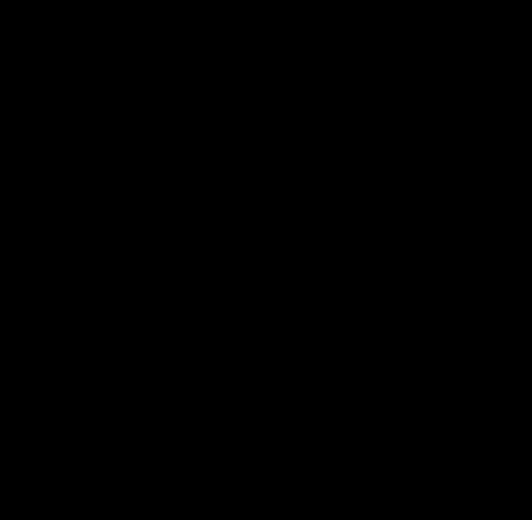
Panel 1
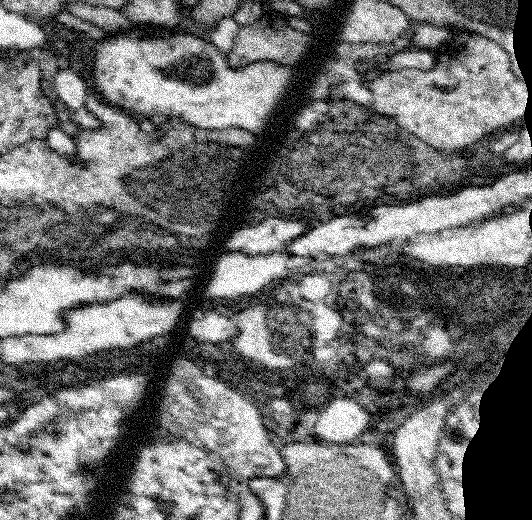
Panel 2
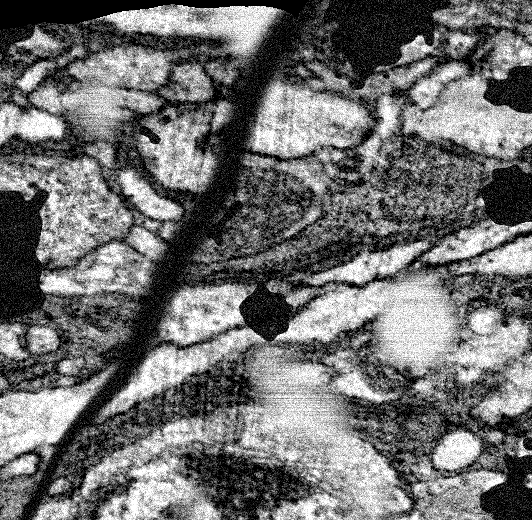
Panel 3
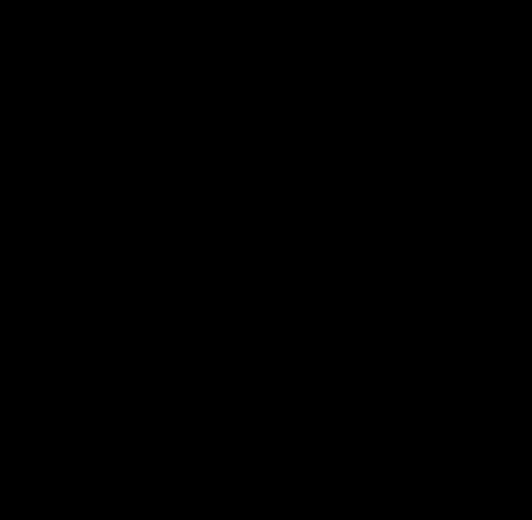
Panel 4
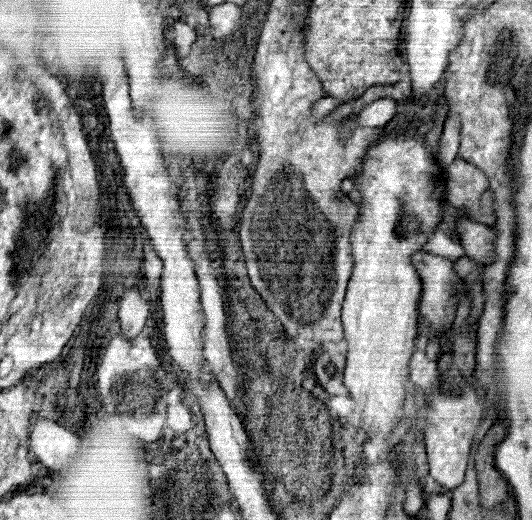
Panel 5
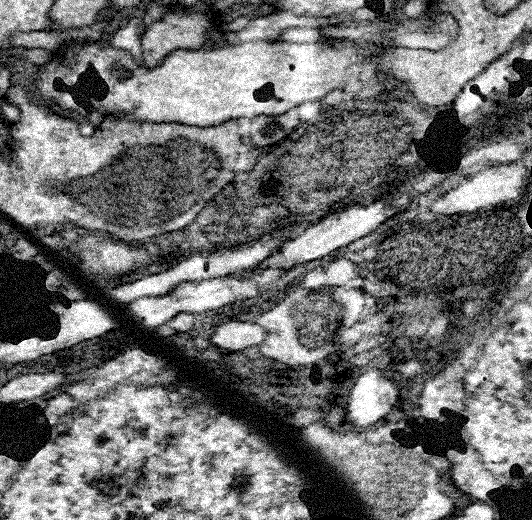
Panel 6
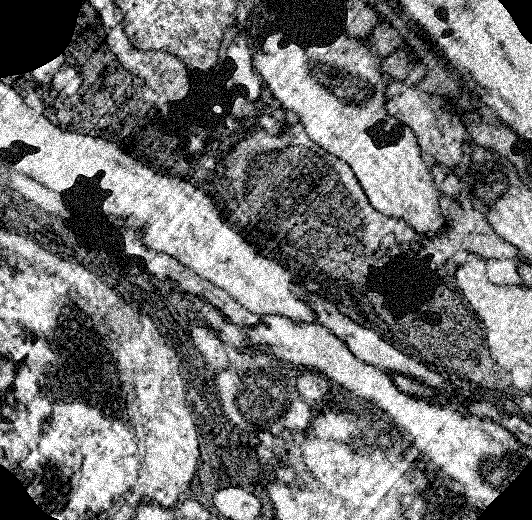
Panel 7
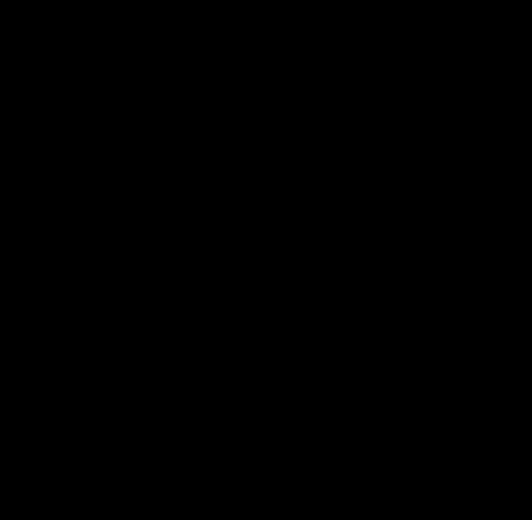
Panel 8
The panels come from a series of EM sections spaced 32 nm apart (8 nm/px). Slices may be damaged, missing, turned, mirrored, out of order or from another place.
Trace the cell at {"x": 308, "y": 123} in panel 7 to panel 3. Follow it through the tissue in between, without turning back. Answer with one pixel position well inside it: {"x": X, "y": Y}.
{"x": 196, "y": 148}

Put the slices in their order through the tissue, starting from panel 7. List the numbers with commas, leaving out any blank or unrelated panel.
7, 3, 2, 5, 6

